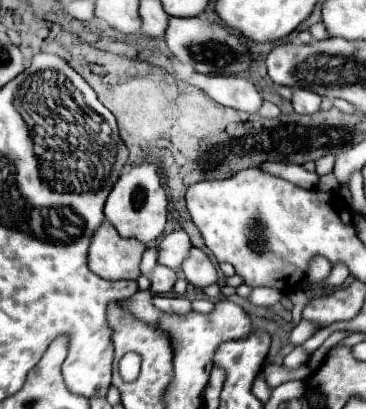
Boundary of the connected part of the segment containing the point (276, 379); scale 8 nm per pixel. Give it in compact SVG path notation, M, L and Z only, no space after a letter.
M267 365L267 367L263 369L263 373L265 373L265 379L267 379L269 387L277 387L277 385L281 385L281 383L285 383L285 381L305 379L307 375L311 375L311 369L309 369L309 367L303 367L303 369L299 369L299 371L287 371L287 369L281 367L281 365Z

